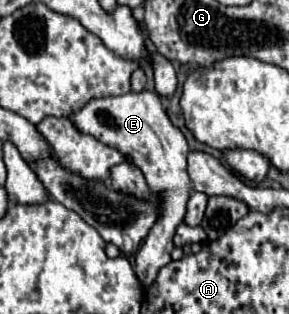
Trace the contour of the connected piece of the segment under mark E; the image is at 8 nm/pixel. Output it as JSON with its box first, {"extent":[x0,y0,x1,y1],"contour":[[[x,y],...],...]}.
{"extent":[71,90,191,286],"contour":[[[147,90],[139,94],[127,92],[117,98],[91,100],[71,118],[73,122],[77,122],[77,126],[81,126],[81,130],[85,130],[85,134],[93,134],[95,138],[101,138],[101,142],[105,142],[107,146],[117,146],[117,150],[121,150],[123,154],[129,154],[133,158],[133,164],[145,174],[151,194],[155,194],[159,202],[161,214],[155,226],[149,230],[145,242],[141,244],[135,260],[141,284],[149,286],[149,282],[153,282],[153,278],[157,276],[157,270],[171,262],[175,228],[183,222],[185,204],[191,194],[187,176],[187,140],[181,130],[175,128],[167,118],[165,110],[161,108],[159,96]]]}

